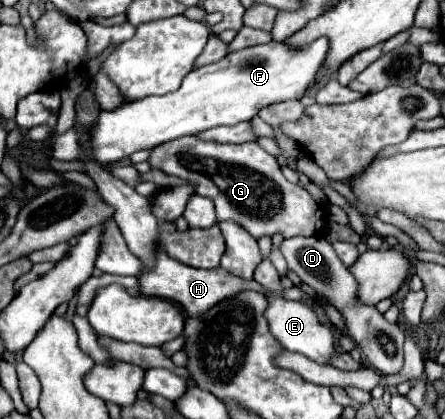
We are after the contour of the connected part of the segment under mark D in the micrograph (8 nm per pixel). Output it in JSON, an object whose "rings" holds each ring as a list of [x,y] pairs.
{"rings":[[[293,237],[285,239],[281,245],[281,253],[287,259],[291,271],[295,271],[303,283],[321,293],[345,319],[347,335],[357,343],[365,361],[383,375],[395,375],[403,367],[403,343],[405,335],[397,323],[385,321],[383,313],[377,311],[375,305],[363,305],[357,301],[359,283],[351,275],[351,271],[343,265],[343,261],[335,255],[331,243],[325,237]]]}

